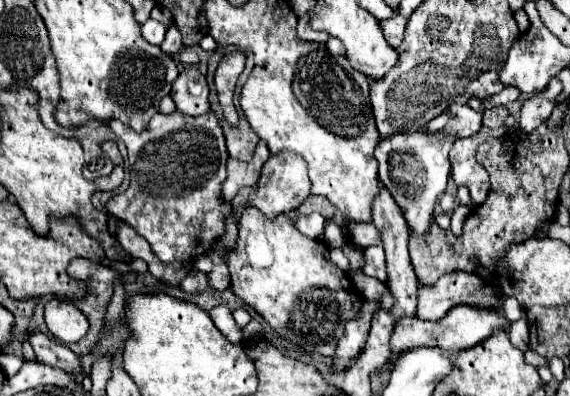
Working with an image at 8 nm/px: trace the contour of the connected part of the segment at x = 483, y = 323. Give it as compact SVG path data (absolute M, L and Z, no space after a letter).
M454 306L440 322L424 322L418 318L402 318L396 322L394 326L394 334L392 334L392 356L388 360L388 368L392 368L392 360L394 356L398 356L402 350L408 348L418 348L418 346L438 346L448 350L450 354L456 354L460 350L472 348L480 342L484 342L488 336L492 336L496 330L508 330L510 328L510 320L504 316L502 310L496 308L478 308L478 306Z

